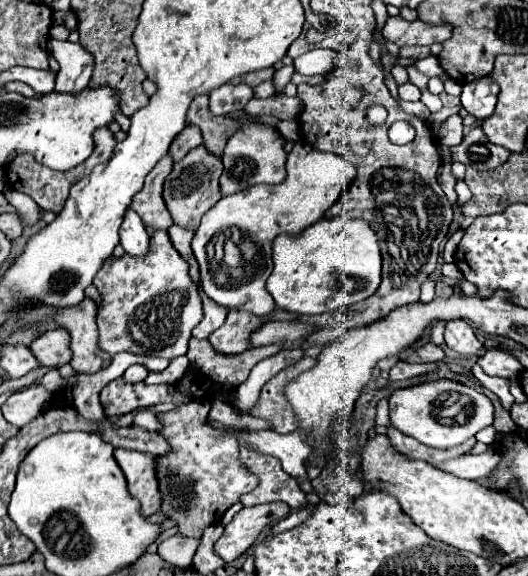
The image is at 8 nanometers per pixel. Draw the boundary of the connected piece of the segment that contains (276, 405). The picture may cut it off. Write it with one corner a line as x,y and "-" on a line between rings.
303,356
301,360
297,360
295,364
287,366
285,370
281,370
277,376
273,376
262,388
259,394
259,400
255,402
253,410
249,412
251,416
255,418
263,418
271,422
273,429
280,433
286,434
296,430
297,422
295,422
295,416
293,416
293,410
291,406
287,404
287,400
283,398
281,390
283,390
283,384
293,380
295,376
299,376
301,372
309,370
315,360
309,358
309,356

